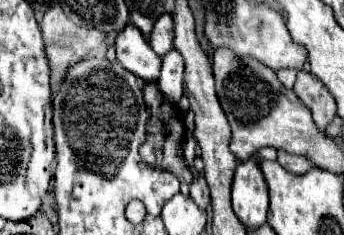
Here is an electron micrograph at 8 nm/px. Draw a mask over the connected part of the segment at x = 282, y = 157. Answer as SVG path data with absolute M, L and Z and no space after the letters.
M284 150L277 151L277 161L290 173L306 173L314 167L314 163L306 155L295 155Z

